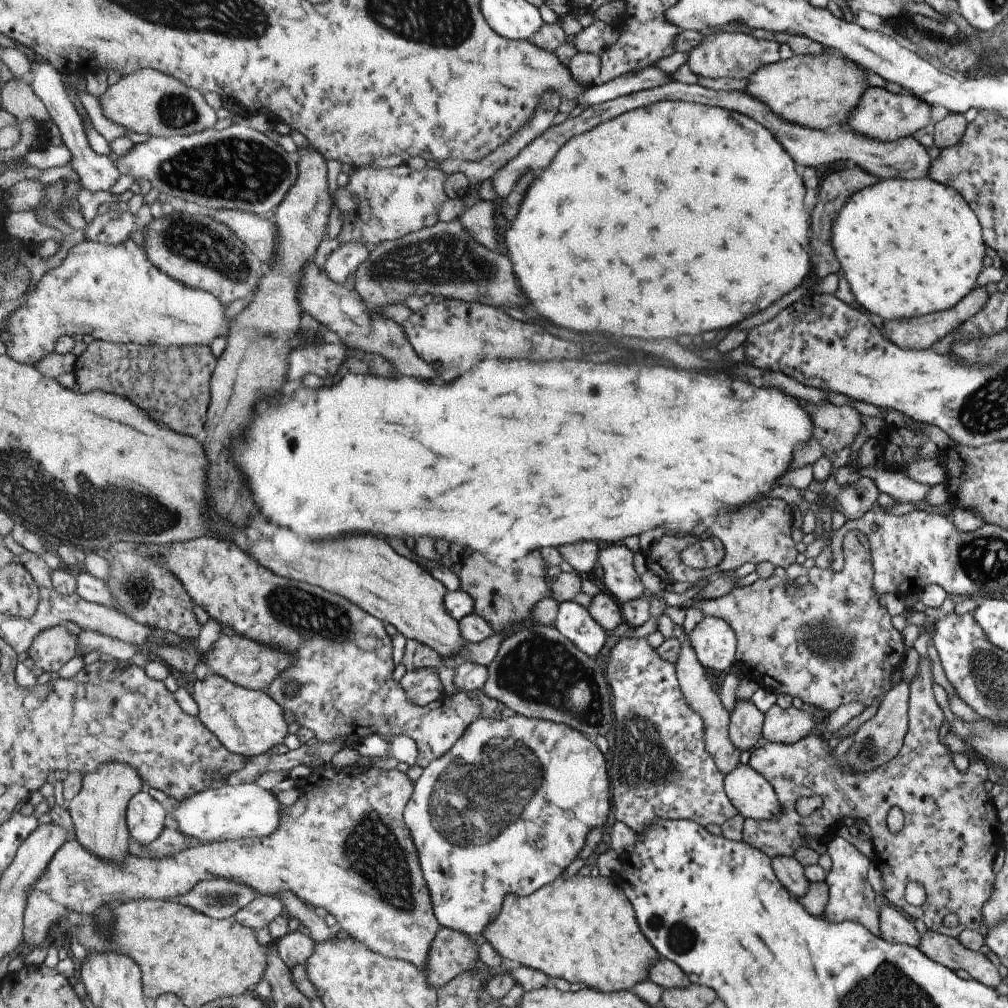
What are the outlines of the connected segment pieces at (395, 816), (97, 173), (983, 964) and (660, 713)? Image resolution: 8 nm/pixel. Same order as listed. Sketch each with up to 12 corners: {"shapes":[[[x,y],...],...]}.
{"shapes":[[[321,766],[271,838],[113,864],[69,840],[25,944],[203,880],[293,890],[425,970],[441,920],[399,770]],[[33,60],[33,90],[71,150],[89,192],[111,190],[121,170],[87,140],[61,70]],[[921,934],[917,948],[953,972],[989,988],[1005,982],[991,956],[957,938]],[[609,650],[613,818],[725,824],[725,774],[675,666]]]}

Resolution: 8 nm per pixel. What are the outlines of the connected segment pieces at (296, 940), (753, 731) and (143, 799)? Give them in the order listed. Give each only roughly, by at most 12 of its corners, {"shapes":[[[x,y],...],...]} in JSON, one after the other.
{"shapes":[[[291,932],[279,940],[283,960],[293,970],[315,954],[315,938]],[[735,700],[729,740],[751,750],[761,738],[765,714],[749,700]],[[149,792],[129,804],[129,830],[139,844],[165,832],[167,812]]]}

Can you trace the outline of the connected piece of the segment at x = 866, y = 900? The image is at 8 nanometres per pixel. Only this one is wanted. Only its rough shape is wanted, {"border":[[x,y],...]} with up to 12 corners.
{"border":[[831,838],[825,884],[829,922],[859,922],[875,936],[879,898],[865,858]]}

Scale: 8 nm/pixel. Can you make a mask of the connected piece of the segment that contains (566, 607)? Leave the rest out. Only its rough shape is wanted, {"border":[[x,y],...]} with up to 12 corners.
{"border":[[577,602],[557,610],[557,630],[595,658],[603,628]]}

